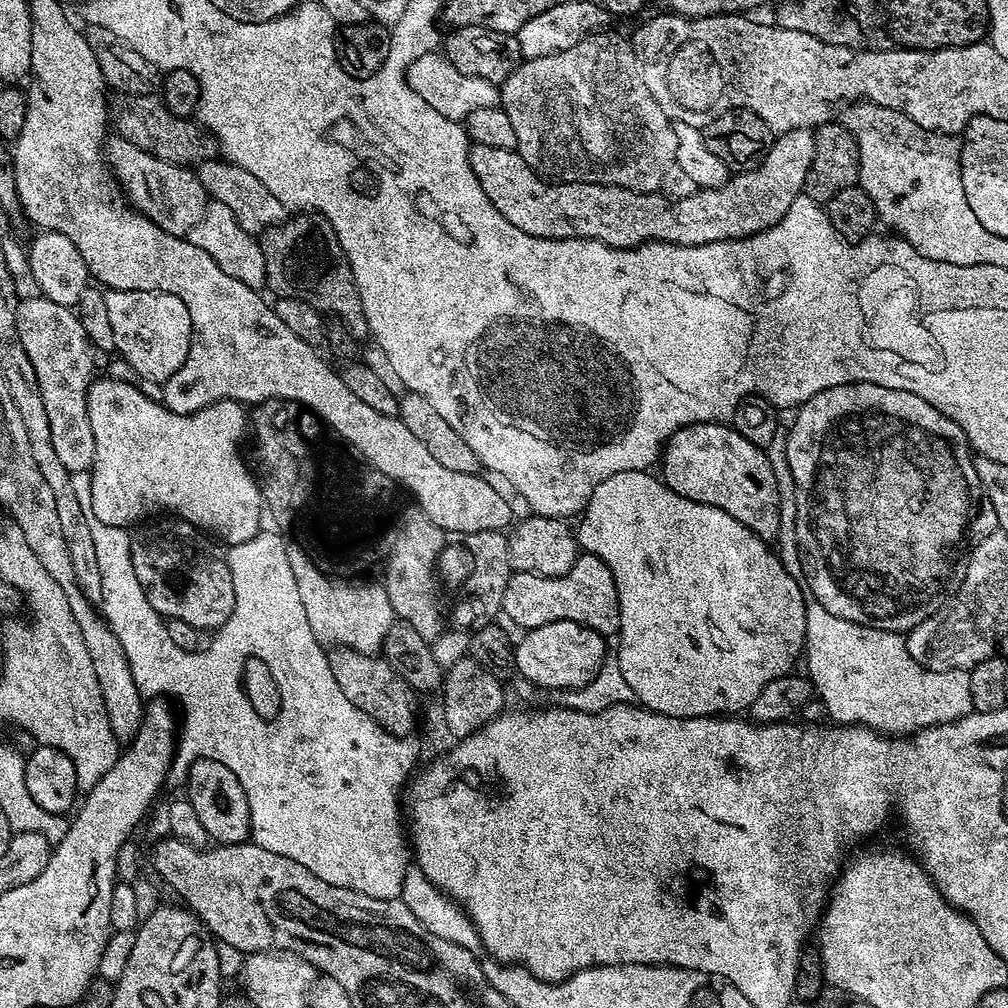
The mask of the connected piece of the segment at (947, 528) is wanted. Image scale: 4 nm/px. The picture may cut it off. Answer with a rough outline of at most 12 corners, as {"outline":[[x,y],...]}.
{"outline":[[906,390],[795,409],[807,591],[911,632],[997,531],[958,422]]}

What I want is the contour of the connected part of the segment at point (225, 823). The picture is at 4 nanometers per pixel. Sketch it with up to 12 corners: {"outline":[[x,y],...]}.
{"outline":[[199,758],[186,798],[217,845],[252,835],[242,782]]}

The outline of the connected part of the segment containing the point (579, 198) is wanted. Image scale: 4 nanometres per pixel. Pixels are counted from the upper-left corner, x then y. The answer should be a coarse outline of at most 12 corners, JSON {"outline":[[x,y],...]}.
{"outline":[[811,128],[758,167],[672,200],[558,184],[472,144],[494,210],[534,238],[611,248],[747,241],[804,191]]}

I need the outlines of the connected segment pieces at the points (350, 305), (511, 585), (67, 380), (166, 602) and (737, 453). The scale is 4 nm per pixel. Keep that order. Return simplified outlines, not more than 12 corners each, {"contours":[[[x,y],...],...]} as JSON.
{"contours":[[[326,217],[259,233],[267,291],[369,335],[350,262]],[[577,555],[561,576],[513,572],[502,612],[520,630],[620,631],[614,574]],[[17,303],[22,350],[68,472],[94,458],[94,352],[73,309]],[[187,520],[131,533],[150,606],[220,629],[236,601],[227,559]],[[724,422],[679,428],[662,453],[674,494],[780,535],[768,453]]]}

